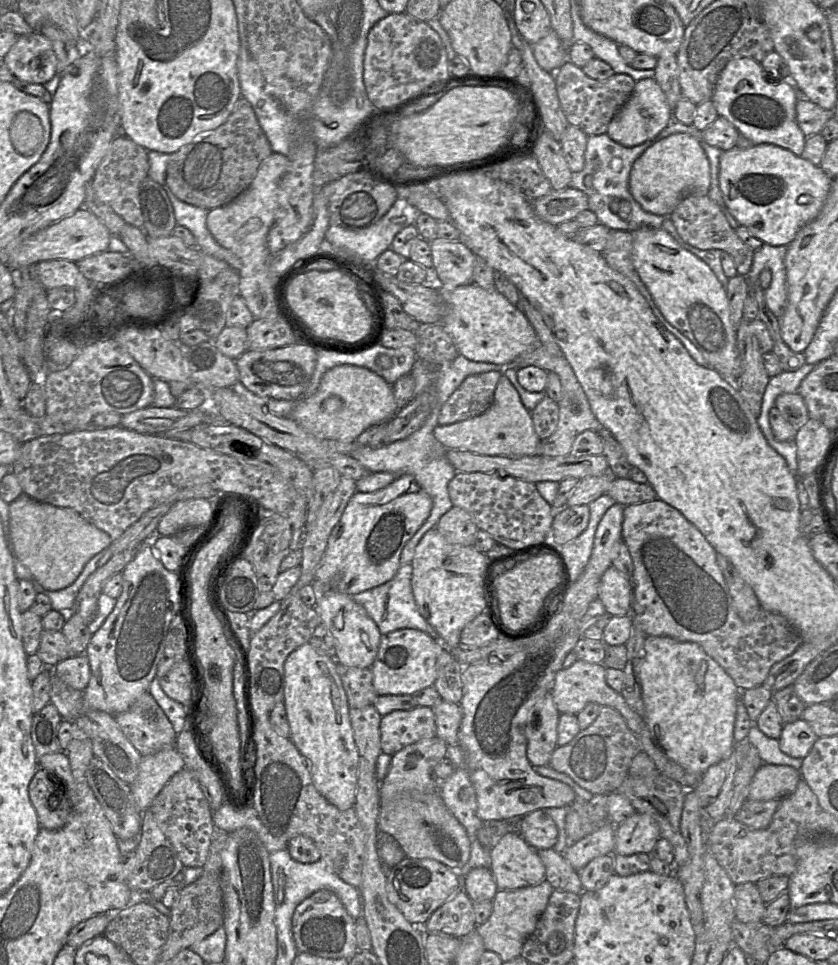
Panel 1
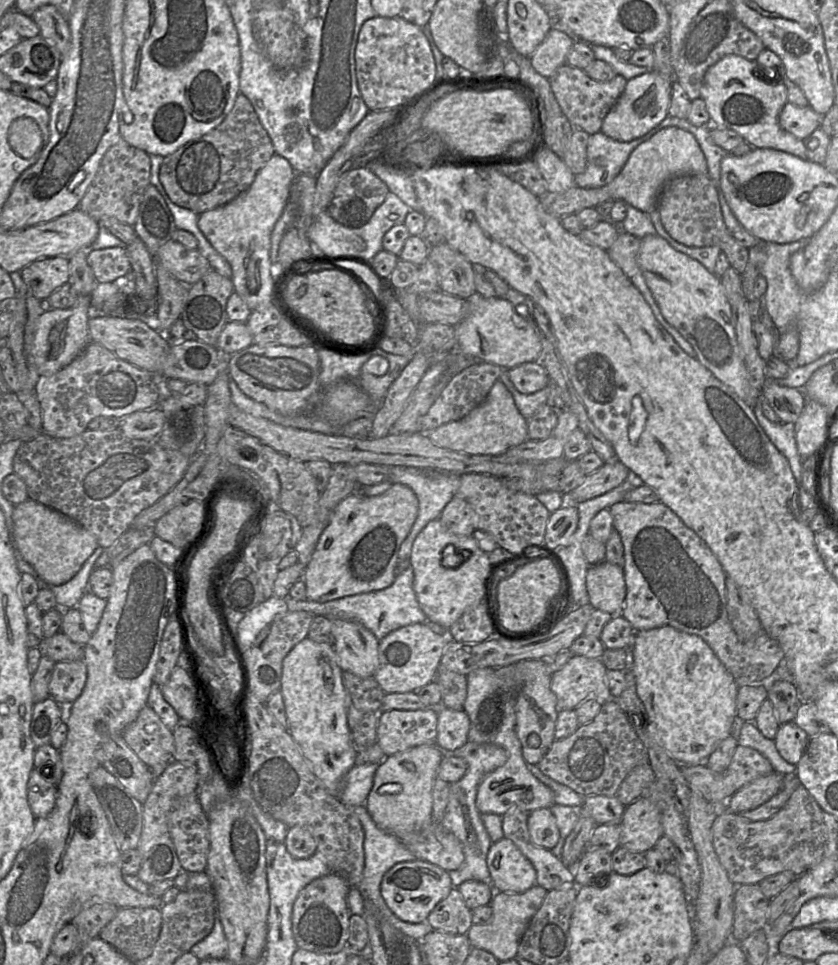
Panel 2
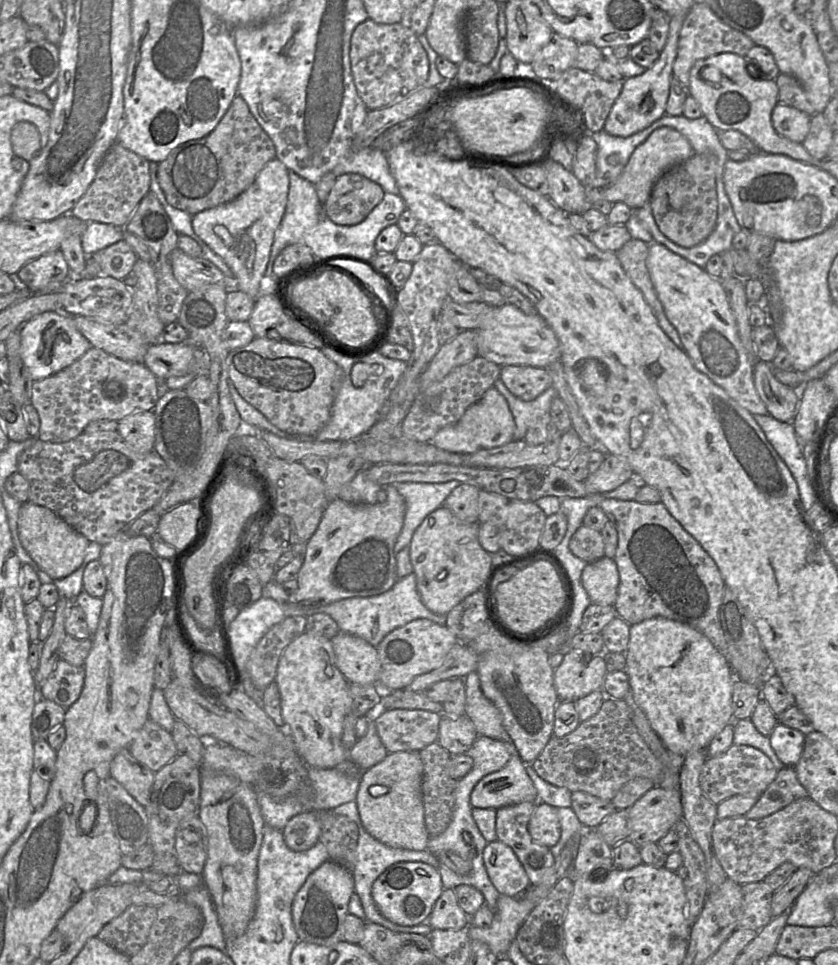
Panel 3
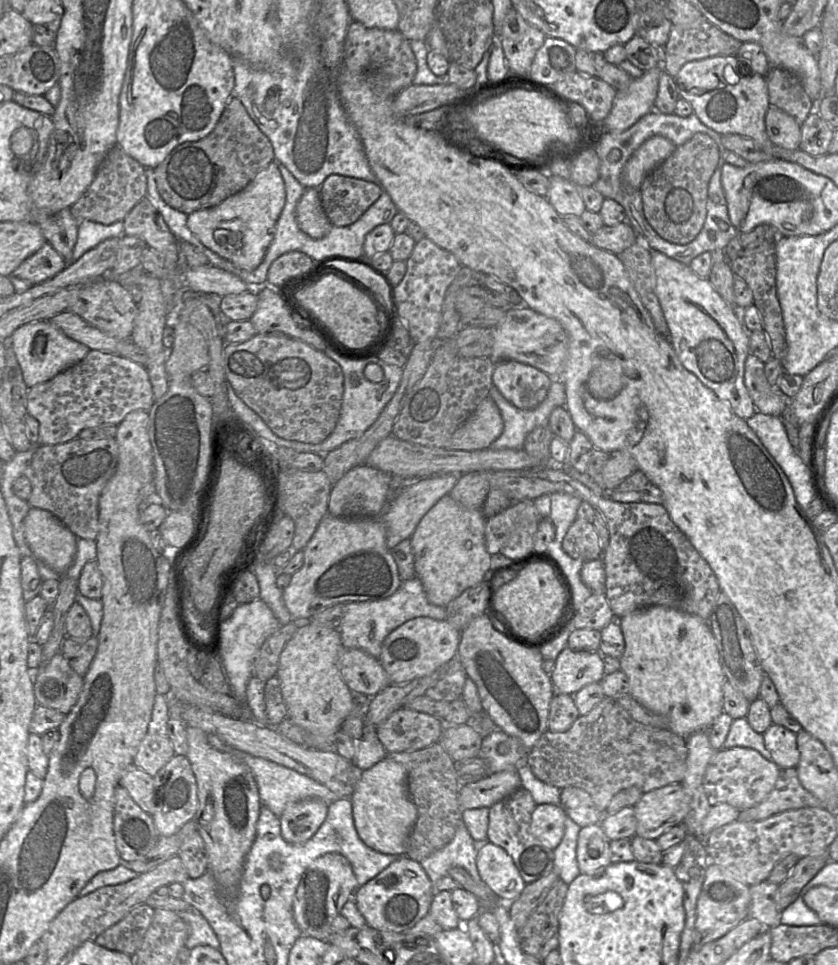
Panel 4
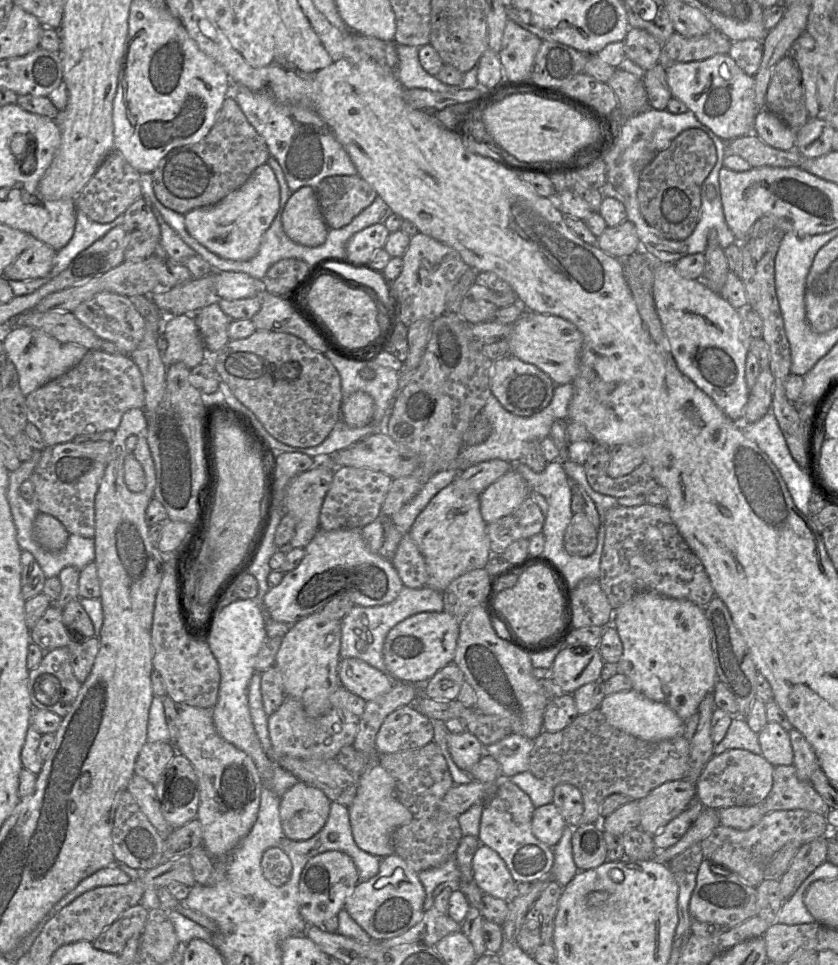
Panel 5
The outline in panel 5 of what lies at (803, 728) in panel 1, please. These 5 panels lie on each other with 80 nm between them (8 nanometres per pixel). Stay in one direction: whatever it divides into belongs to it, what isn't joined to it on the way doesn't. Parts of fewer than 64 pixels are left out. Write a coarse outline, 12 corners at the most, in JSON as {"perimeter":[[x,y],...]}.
{"perimeter":[[768,722],[758,733],[762,756],[774,767],[793,765],[789,732]]}

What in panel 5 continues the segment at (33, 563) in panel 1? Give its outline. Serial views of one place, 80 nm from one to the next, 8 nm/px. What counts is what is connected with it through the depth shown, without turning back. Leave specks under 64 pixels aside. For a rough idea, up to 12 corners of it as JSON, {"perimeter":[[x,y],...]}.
{"perimeter":[[39,512],[33,535],[44,549],[65,547],[70,534],[57,518]]}

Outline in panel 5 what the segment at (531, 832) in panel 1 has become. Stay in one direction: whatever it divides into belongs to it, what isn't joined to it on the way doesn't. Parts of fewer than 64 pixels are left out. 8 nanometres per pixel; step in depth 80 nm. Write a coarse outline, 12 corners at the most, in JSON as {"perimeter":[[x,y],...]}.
{"perimeter":[[553,802],[535,809],[532,832],[547,846],[566,826]]}

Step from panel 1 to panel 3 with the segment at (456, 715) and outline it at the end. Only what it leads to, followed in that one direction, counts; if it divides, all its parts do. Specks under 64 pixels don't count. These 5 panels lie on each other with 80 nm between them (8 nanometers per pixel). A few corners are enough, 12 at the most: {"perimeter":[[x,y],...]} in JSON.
{"perimeter":[[441,713],[438,743],[452,756],[479,736],[466,715]]}

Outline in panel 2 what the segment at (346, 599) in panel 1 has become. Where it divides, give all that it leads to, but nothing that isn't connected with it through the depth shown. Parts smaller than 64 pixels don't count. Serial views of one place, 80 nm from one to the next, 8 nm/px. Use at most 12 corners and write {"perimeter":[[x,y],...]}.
{"perimeter":[[331,619],[342,671],[374,677],[379,640],[356,621]]}

